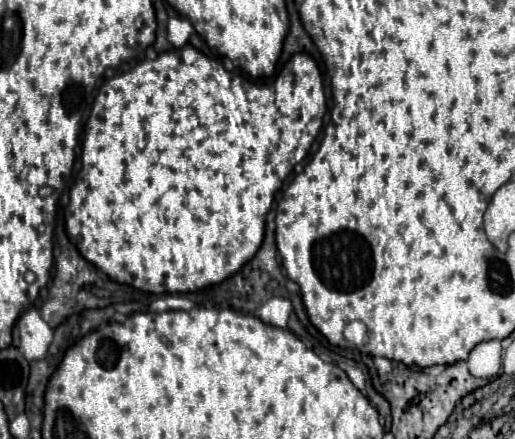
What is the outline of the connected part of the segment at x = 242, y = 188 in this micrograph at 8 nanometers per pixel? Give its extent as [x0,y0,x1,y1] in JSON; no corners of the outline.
[67,45,325,293]

